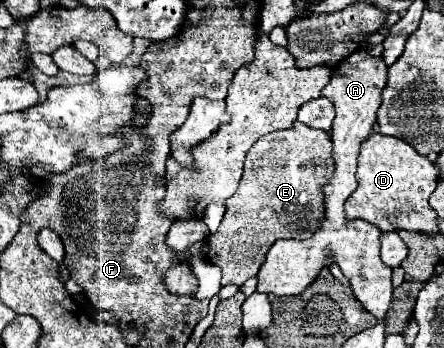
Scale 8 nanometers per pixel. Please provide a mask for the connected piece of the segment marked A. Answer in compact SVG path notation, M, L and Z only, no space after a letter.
M361 48L359 52L353 52L347 62L339 64L333 68L333 76L331 82L321 90L321 96L329 98L335 106L335 120L333 120L333 130L331 130L331 140L333 140L333 160L335 160L335 170L333 176L329 178L327 184L323 184L323 202L325 202L325 216L319 224L319 228L315 230L315 234L307 240L277 240L267 254L265 264L261 266L257 280L257 292L265 292L265 294L275 294L275 296L299 296L309 284L313 284L319 276L319 272L331 264L337 264L341 268L341 272L345 274L345 278L351 282L353 294L355 298L365 306L365 310L369 310L375 318L385 318L385 314L389 312L391 300L393 300L393 286L391 286L391 268L387 264L383 264L383 260L379 258L379 248L381 248L381 230L375 224L363 222L363 220L347 220L345 218L345 202L347 198L357 190L357 158L359 158L359 148L361 144L373 134L373 126L377 124L377 110L381 106L381 92L387 84L387 64L381 58L371 56L365 48Z

